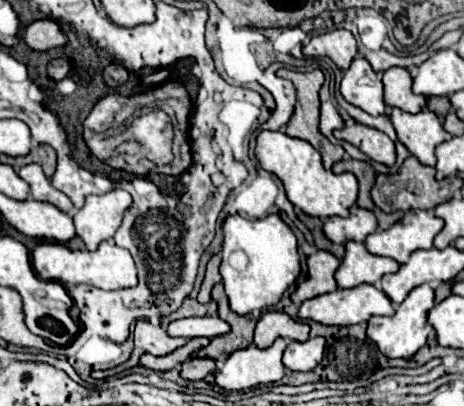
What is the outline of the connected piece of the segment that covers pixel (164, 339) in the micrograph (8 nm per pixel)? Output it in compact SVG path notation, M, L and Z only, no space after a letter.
M138 320L136 328L134 328L134 352L132 352L132 356L122 366L118 366L118 370L106 370L106 372L102 370L102 372L94 372L92 376L94 378L108 378L116 372L122 372L122 370L136 366L140 356L146 352L154 354L154 356L166 356L184 344L186 344L186 338L172 338L160 326L152 326L146 320Z

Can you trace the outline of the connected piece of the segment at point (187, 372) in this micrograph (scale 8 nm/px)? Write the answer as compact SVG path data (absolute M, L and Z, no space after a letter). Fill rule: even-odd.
M190 358L182 364L180 376L186 378L186 380L202 380L214 370L216 370L214 360L210 360L210 358Z

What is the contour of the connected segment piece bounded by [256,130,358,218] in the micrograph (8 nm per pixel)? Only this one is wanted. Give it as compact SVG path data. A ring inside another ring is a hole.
M262 130L256 138L256 158L264 170L276 174L282 180L288 200L308 216L316 216L316 218L348 216L350 206L358 198L356 176L350 172L344 174L326 172L326 168L322 166L320 152L310 144L306 144L306 140L286 136L284 132Z

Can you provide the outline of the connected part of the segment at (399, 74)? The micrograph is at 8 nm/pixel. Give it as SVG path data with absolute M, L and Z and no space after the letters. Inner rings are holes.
M390 68L384 72L384 102L392 108L400 108L410 114L418 114L426 108L426 98L412 92L412 78L406 68Z

